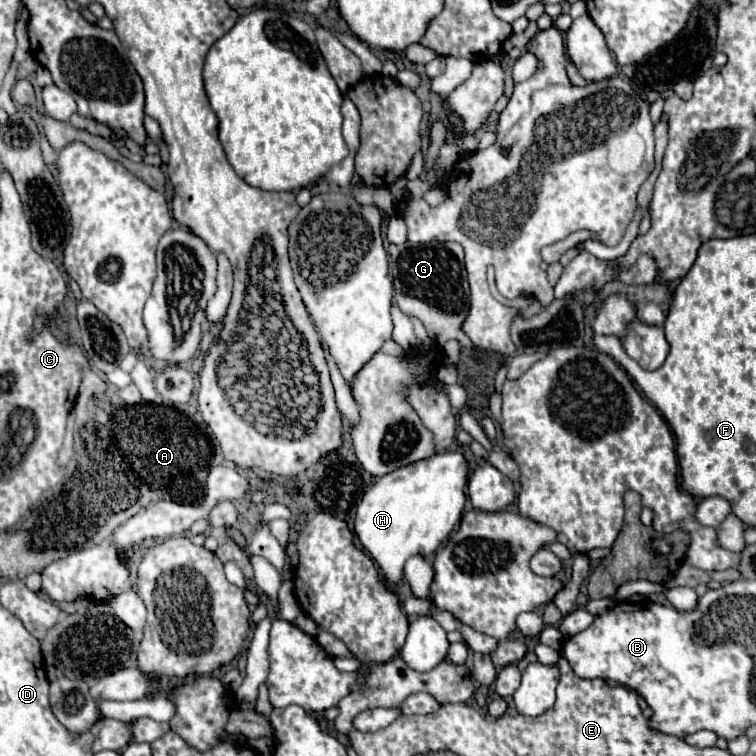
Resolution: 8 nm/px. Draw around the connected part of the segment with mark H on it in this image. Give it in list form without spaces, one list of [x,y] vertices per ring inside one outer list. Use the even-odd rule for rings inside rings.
[[[460,451],[436,453],[380,477],[362,497],[354,533],[382,569],[390,585],[398,583],[408,557],[432,555],[462,517],[466,503],[468,461]]]

